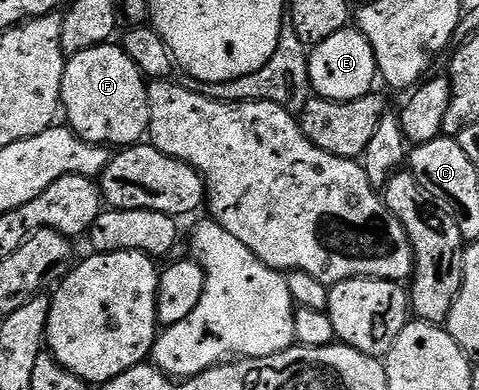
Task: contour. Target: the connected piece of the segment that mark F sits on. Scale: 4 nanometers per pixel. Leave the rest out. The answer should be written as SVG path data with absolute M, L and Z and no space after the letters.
M113 45L87 48L66 61L61 110L69 129L83 140L106 148L124 148L140 143L149 133L149 87L135 60L120 45Z

